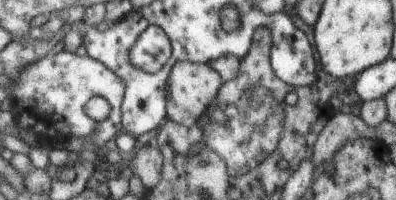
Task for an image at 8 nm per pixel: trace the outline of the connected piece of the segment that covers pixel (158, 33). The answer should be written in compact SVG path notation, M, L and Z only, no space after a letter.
M160 26L149 27L130 51L132 63L150 73L159 73L169 62L173 50L172 40Z

